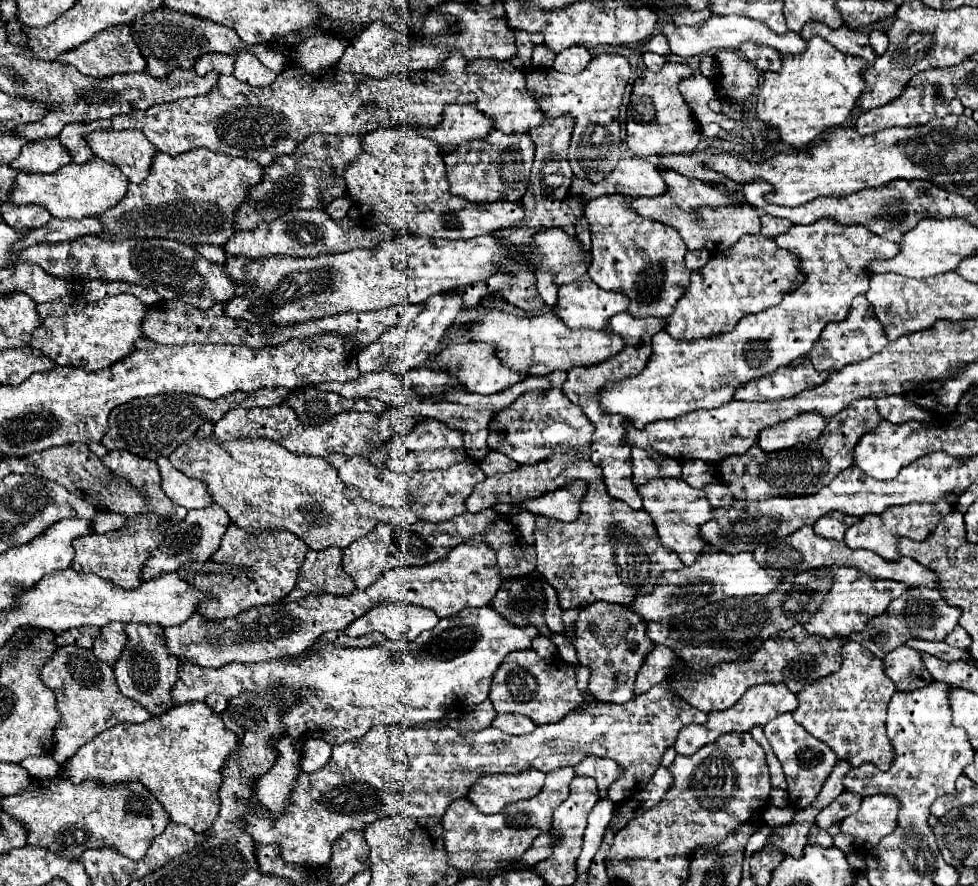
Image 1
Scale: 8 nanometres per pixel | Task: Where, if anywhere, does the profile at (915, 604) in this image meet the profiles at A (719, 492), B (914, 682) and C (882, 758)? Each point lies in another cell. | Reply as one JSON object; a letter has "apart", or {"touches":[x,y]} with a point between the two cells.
{"A":"apart","B":{"touches":[892,650]},"C":{"touches":[866,647]}}

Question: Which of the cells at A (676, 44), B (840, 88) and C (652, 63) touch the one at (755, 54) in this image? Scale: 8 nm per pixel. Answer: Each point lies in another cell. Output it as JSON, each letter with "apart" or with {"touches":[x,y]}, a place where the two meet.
{"A":{"touches":[762,45]},"B":{"touches":[775,71]},"C":"apart"}

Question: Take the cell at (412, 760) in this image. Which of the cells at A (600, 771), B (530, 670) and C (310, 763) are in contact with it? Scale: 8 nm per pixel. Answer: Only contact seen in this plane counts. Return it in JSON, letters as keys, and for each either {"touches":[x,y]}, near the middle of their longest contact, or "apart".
{"A":{"touches":[608,759]},"B":{"touches":[558,720]},"C":{"touches":[322,766]}}

